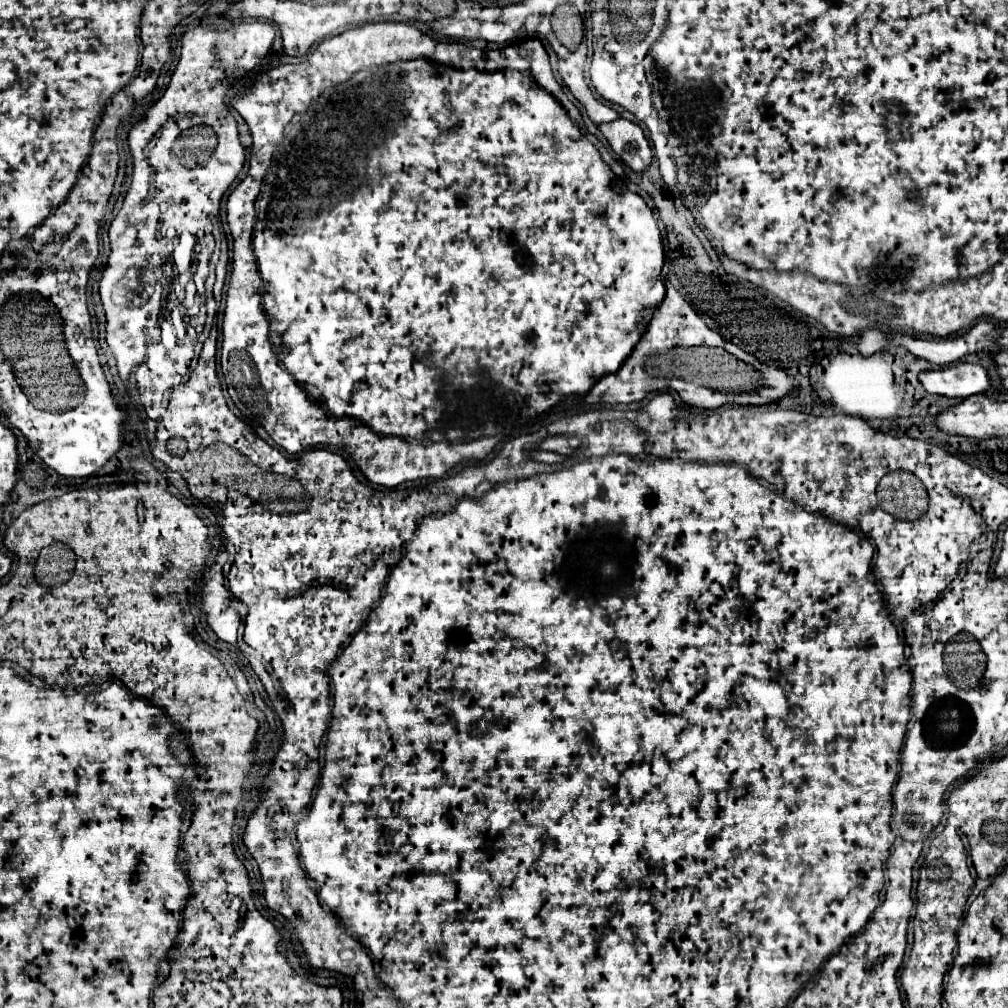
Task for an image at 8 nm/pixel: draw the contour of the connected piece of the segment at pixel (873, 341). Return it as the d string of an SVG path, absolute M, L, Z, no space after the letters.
M866 329L862 335L860 335L860 341L858 341L858 351L864 353L864 355L872 355L880 349L884 349L888 345L888 339L882 331L878 329Z

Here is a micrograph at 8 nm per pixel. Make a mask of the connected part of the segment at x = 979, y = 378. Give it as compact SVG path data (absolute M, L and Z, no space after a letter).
M958 363L954 367L920 373L920 383L928 393L954 399L968 399L990 389L988 371L982 365L974 363Z

